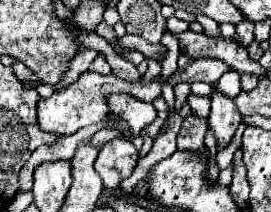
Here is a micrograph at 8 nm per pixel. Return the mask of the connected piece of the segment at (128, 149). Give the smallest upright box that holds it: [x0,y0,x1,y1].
[96,136,138,190]

